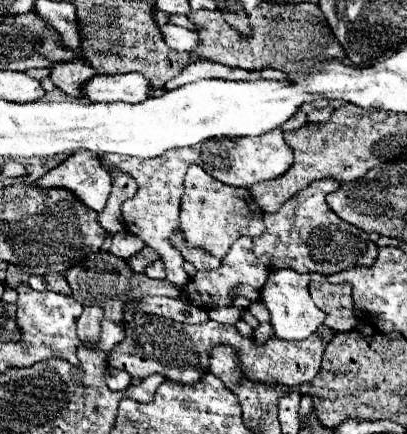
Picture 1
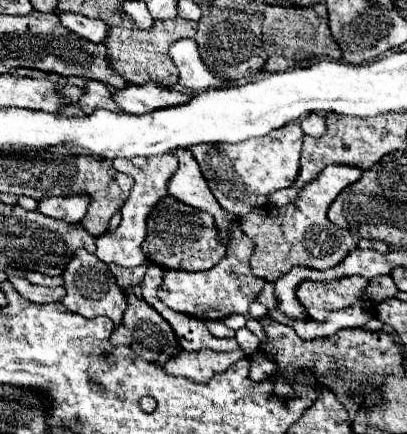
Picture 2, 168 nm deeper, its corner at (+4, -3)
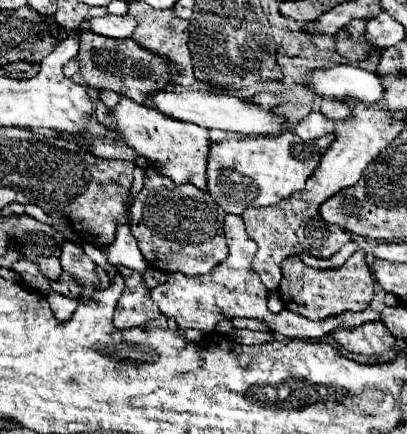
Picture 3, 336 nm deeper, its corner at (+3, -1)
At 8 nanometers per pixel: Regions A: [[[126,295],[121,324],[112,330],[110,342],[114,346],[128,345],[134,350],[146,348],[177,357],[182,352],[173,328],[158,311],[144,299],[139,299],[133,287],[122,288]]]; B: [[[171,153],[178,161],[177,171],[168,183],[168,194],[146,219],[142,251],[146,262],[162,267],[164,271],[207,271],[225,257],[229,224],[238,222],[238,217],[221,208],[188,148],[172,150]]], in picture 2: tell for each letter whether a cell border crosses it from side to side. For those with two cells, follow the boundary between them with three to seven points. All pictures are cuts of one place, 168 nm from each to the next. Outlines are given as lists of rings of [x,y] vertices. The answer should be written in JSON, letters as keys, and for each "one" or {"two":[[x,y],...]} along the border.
{"A":"one","B":{"two":[[168,194],[186,205],[207,210],[216,224],[217,237],[225,244]]}}

